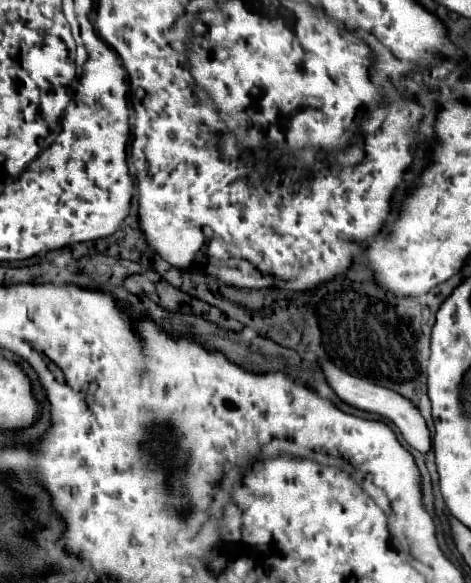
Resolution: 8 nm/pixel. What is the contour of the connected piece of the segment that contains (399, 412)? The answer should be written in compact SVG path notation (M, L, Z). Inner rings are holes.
M320 360L320 368L322 368L324 376L326 376L328 386L336 392L336 396L338 396L342 402L346 402L346 404L350 404L350 406L354 406L354 408L358 408L358 410L364 410L364 412L374 412L374 414L386 416L390 422L394 422L394 424L398 426L398 430L402 432L404 440L406 440L412 448L416 448L418 452L428 452L428 450L430 450L430 432L428 432L428 426L426 426L424 418L420 416L420 410L418 410L408 398L400 396L398 392L394 392L394 390L390 390L390 388L372 384L372 382L366 380L366 378L352 376L352 374L348 374L348 372L336 368L336 366L334 366L332 362L328 362L328 360Z

